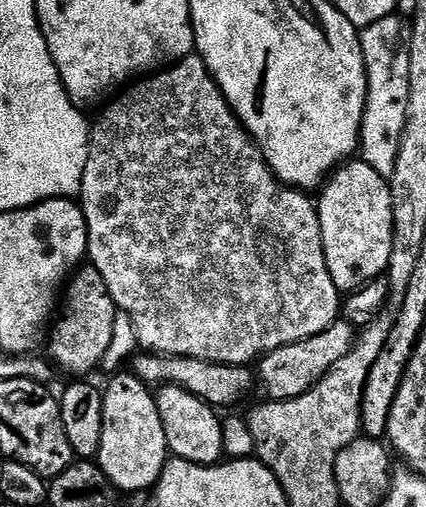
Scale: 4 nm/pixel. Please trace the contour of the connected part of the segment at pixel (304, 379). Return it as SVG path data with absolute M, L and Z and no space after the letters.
M342 318L335 319L328 329L314 334L311 338L305 338L304 341L293 342L292 345L281 346L258 361L257 367L257 384L263 387L263 392L268 401L277 400L295 400L298 396L306 394L315 384L321 382L321 378L325 378L325 374L329 374L329 370L333 370L333 366L337 362L341 362L341 358L345 358L345 354L349 354L349 350L355 345L357 339L356 329L346 324Z

